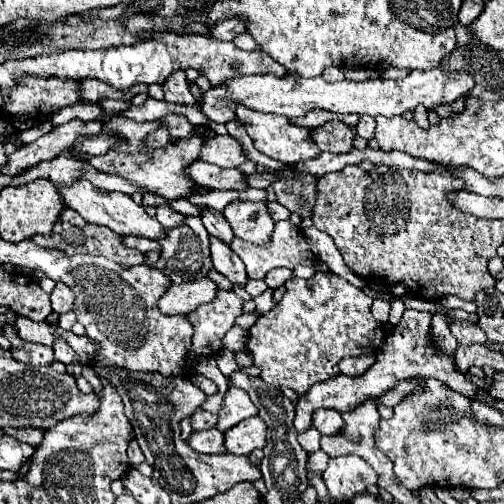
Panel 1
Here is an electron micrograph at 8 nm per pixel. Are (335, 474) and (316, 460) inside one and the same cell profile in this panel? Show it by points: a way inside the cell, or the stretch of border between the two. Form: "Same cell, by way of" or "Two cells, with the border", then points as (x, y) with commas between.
Two cells, with the border (327, 499), (328, 492), (326, 484), (324, 483), (322, 477), (322, 473), (327, 469), (330, 457)

